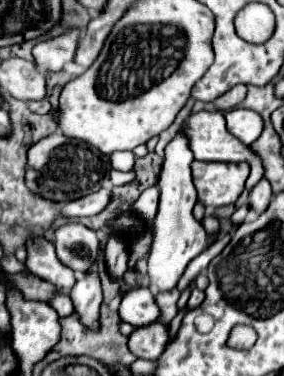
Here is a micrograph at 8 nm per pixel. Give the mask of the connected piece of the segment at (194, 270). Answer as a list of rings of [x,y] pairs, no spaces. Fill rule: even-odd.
[[[222,233],[220,237],[218,237],[218,241],[214,241],[214,245],[210,245],[208,249],[204,249],[196,259],[192,259],[190,261],[190,265],[186,267],[186,273],[182,275],[182,279],[178,281],[178,291],[184,291],[190,283],[194,283],[194,279],[208,267],[208,263],[228,245],[228,241],[230,241],[230,235],[228,233]]]

